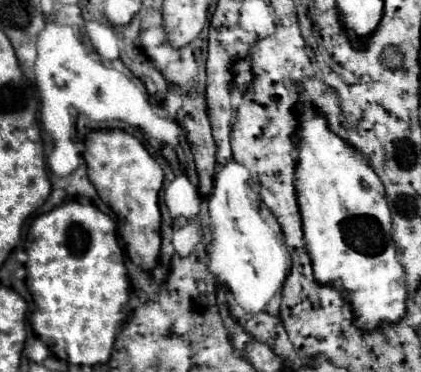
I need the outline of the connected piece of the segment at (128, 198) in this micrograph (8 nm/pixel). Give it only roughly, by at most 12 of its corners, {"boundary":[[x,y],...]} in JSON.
{"boundary":[[121,129],[85,137],[87,179],[131,261],[159,261],[163,171]]}

